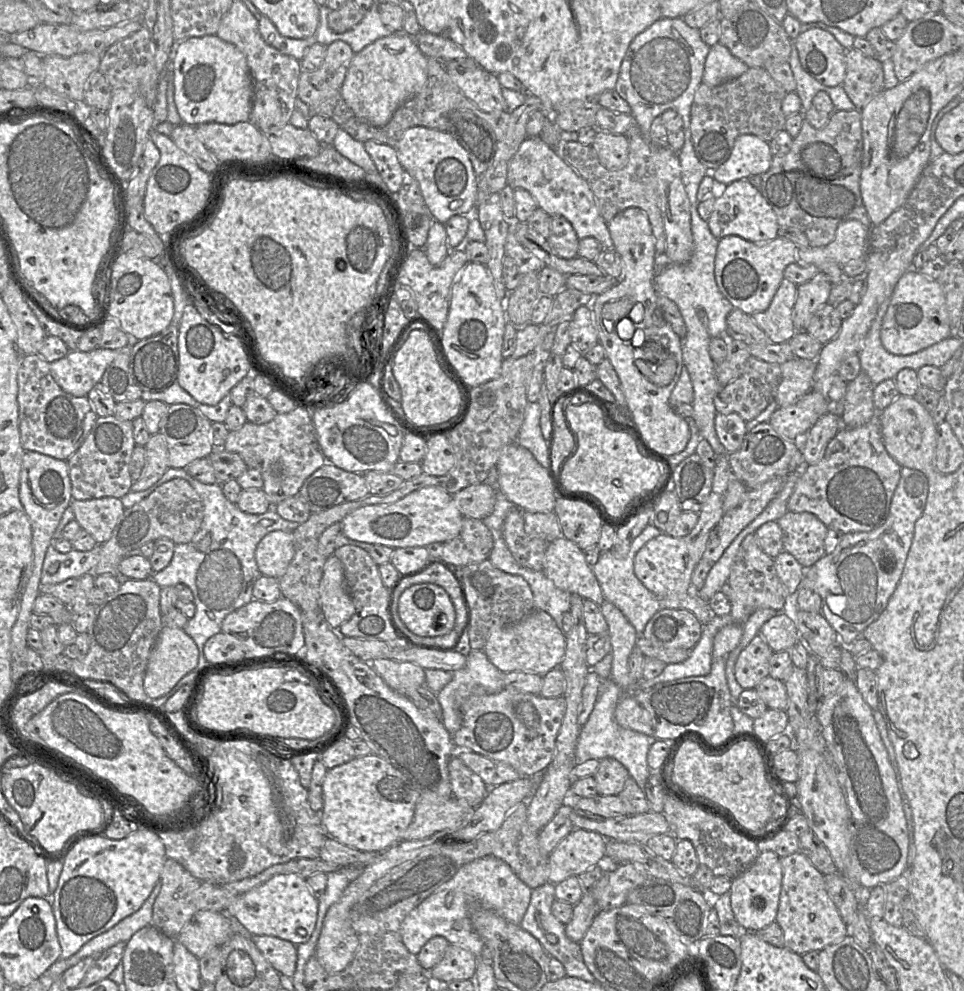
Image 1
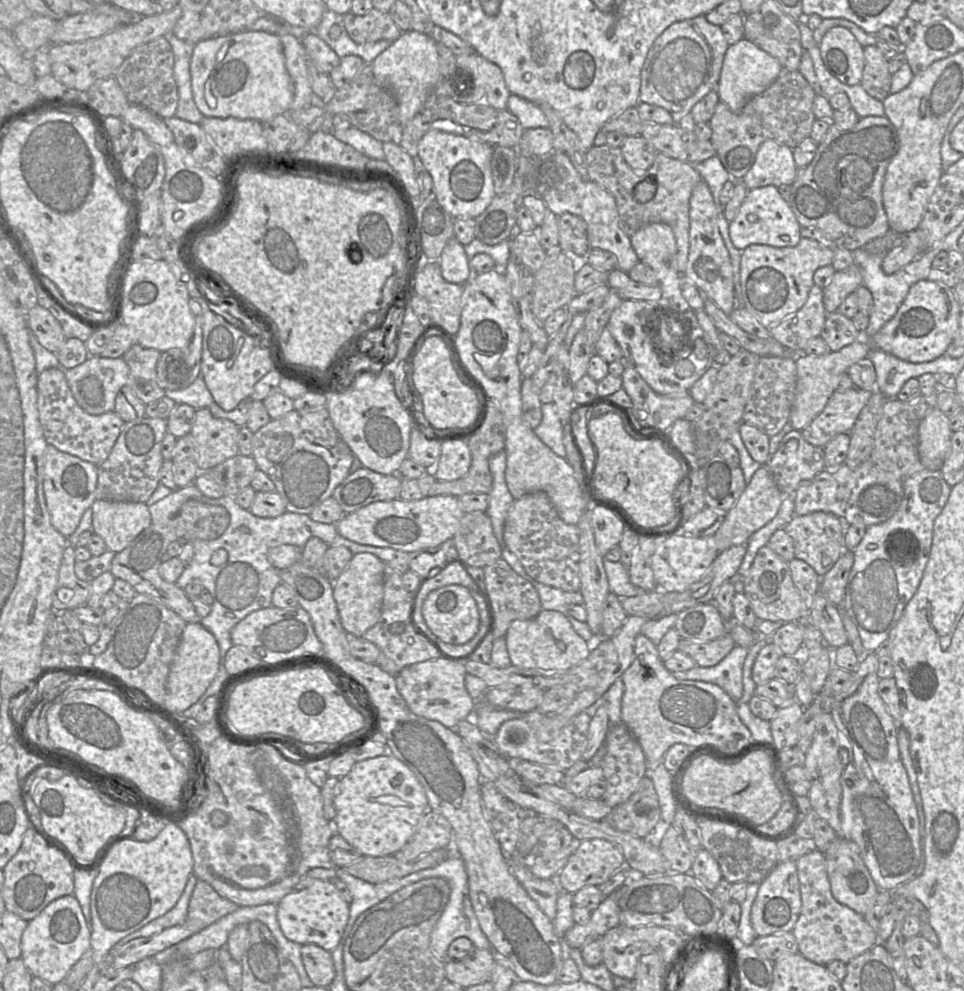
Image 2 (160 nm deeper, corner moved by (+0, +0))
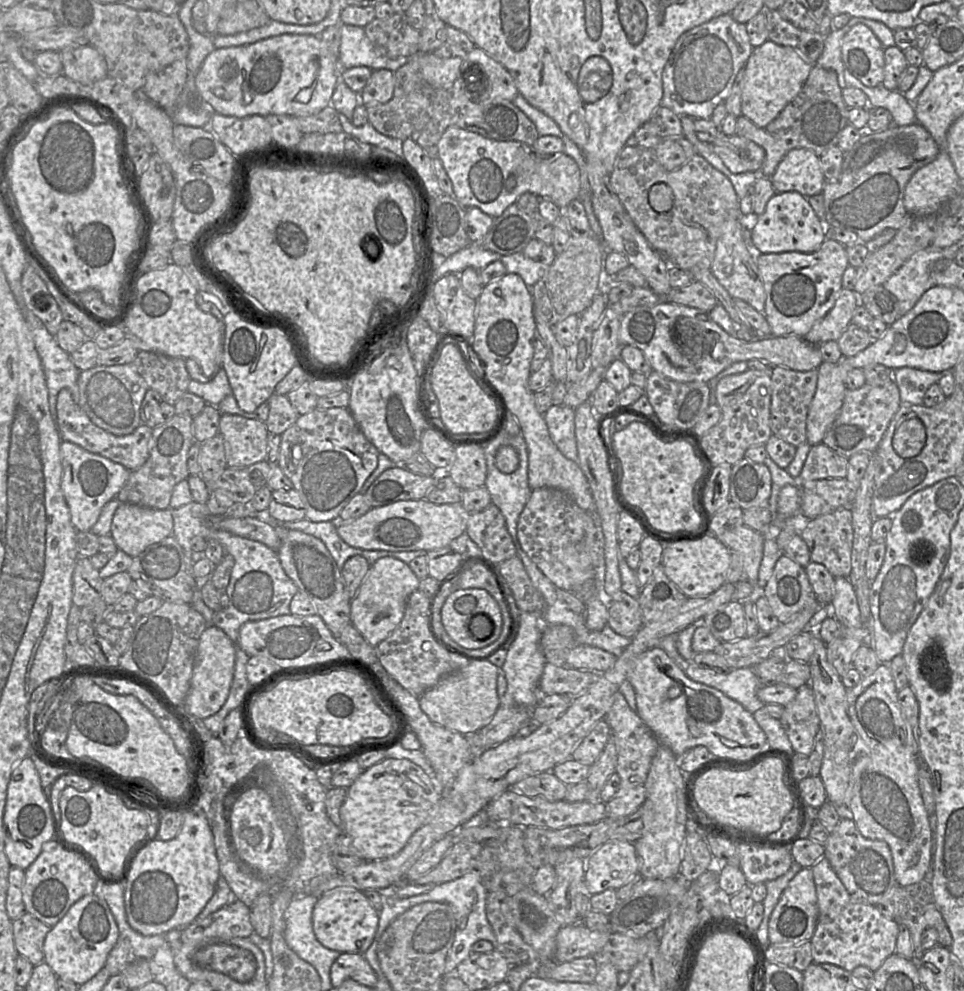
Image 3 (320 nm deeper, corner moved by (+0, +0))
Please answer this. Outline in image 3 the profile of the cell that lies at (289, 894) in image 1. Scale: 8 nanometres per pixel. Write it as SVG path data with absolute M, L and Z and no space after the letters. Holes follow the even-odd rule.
M336 888L317 898L312 912L312 926L317 940L324 947L340 953L364 954L378 940L379 910L362 891Z

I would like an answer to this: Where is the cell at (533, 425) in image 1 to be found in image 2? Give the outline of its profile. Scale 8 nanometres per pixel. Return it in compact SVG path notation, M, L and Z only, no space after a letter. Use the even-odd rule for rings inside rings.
M553 402L541 405L541 422L534 428L537 437L556 455L566 458L563 427Z

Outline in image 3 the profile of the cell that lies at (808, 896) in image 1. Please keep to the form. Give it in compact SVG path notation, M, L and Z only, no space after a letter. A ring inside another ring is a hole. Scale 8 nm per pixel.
M823 857L811 867L817 895L818 918L810 943L815 964L831 964L851 972L858 966L876 971L896 952L900 924L884 917L875 905L853 899Z

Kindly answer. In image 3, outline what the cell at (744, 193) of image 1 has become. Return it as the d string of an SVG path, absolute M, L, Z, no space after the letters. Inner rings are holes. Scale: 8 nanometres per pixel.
M796 191L776 192L767 202L765 210L758 215L757 223L751 230L751 238L762 253L802 252L811 253L819 250L826 239L824 225L810 205L808 198Z

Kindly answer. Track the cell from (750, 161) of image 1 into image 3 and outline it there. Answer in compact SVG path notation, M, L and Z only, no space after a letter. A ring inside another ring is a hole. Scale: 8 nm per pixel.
M806 148L790 150L769 178L776 192L796 191L806 197L821 194L826 182L819 155Z

